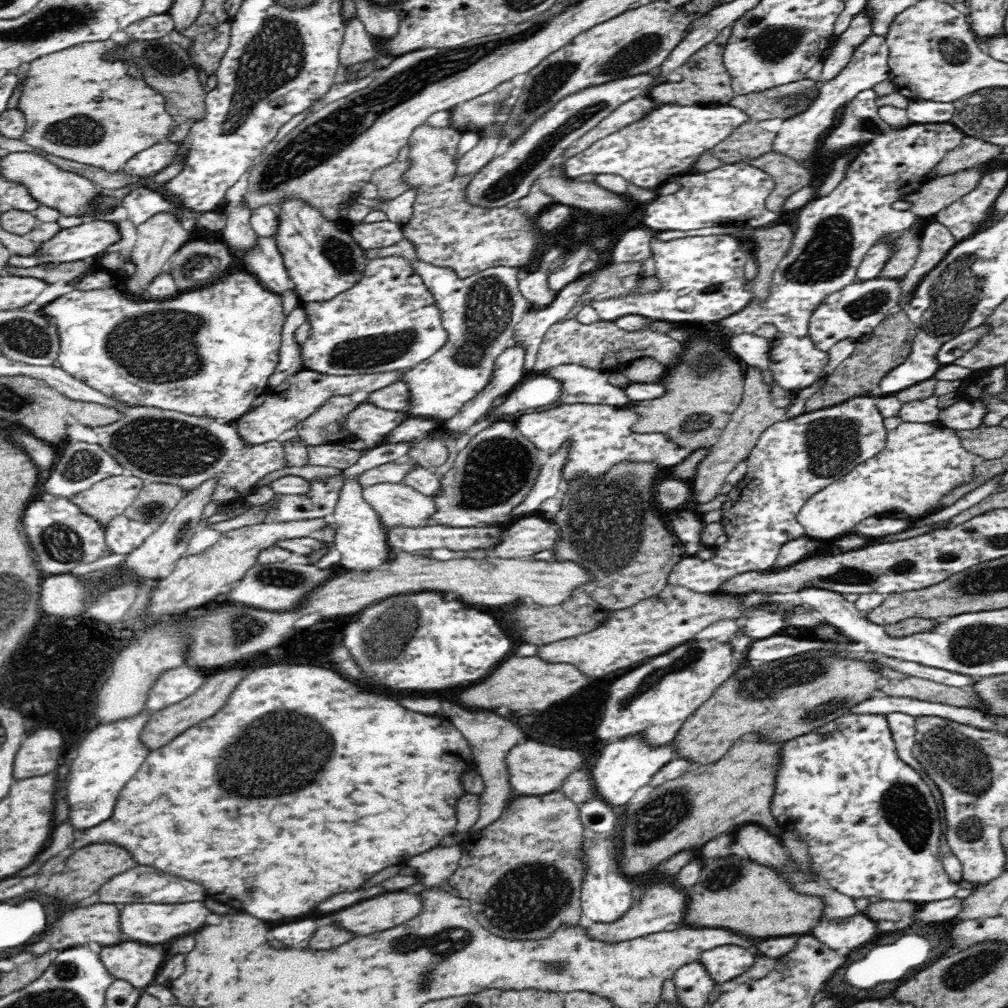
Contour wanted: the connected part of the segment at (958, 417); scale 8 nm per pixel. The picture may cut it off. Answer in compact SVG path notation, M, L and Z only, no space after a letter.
M958 400L953 405L941 409L938 420L946 427L956 430L974 430L982 427L988 409L978 400Z

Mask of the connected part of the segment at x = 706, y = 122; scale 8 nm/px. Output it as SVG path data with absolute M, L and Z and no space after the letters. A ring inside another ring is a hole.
M676 103L652 108L639 122L630 124L596 140L564 162L564 176L568 179L589 179L598 174L620 174L627 182L640 188L657 188L667 176L690 172L700 154L726 140L734 128L750 123L740 108L730 104L682 106Z

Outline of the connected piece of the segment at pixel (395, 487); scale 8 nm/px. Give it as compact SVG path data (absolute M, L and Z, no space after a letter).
M380 482L362 488L364 500L377 512L386 527L428 525L430 516L436 514L436 505L432 497L406 483L390 484Z

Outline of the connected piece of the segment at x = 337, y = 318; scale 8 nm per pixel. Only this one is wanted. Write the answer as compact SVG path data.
M403 256L368 259L362 280L354 288L322 302L301 303L311 326L310 337L301 345L304 368L322 374L348 376L411 369L430 359L451 339L441 324L441 316L433 294Z

